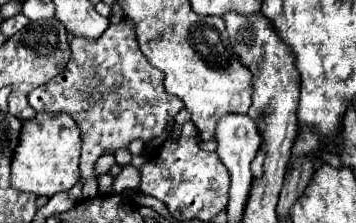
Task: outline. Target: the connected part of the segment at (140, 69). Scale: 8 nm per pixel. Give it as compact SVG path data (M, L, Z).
M131 20L111 24L99 38L73 38L71 60L61 76L49 84L35 88L29 94L29 104L35 112L67 112L81 128L81 180L83 198L98 195L97 179L93 168L101 154L127 148L131 140L141 138L149 142L159 136L169 118L183 108L181 100L167 94L163 88L163 72L153 68L137 48Z

